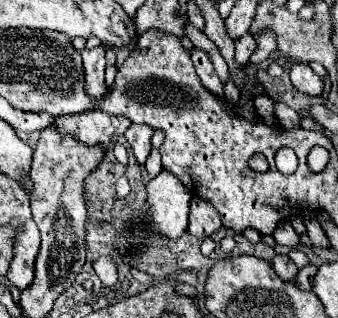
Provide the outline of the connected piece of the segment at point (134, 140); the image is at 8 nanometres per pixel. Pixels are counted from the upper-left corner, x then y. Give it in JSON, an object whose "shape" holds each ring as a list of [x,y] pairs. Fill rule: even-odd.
{"shape":[[[130,125],[124,133],[128,145],[132,147],[132,153],[136,155],[138,163],[144,163],[152,145],[150,145],[150,137],[154,135],[154,129],[148,125]]]}

